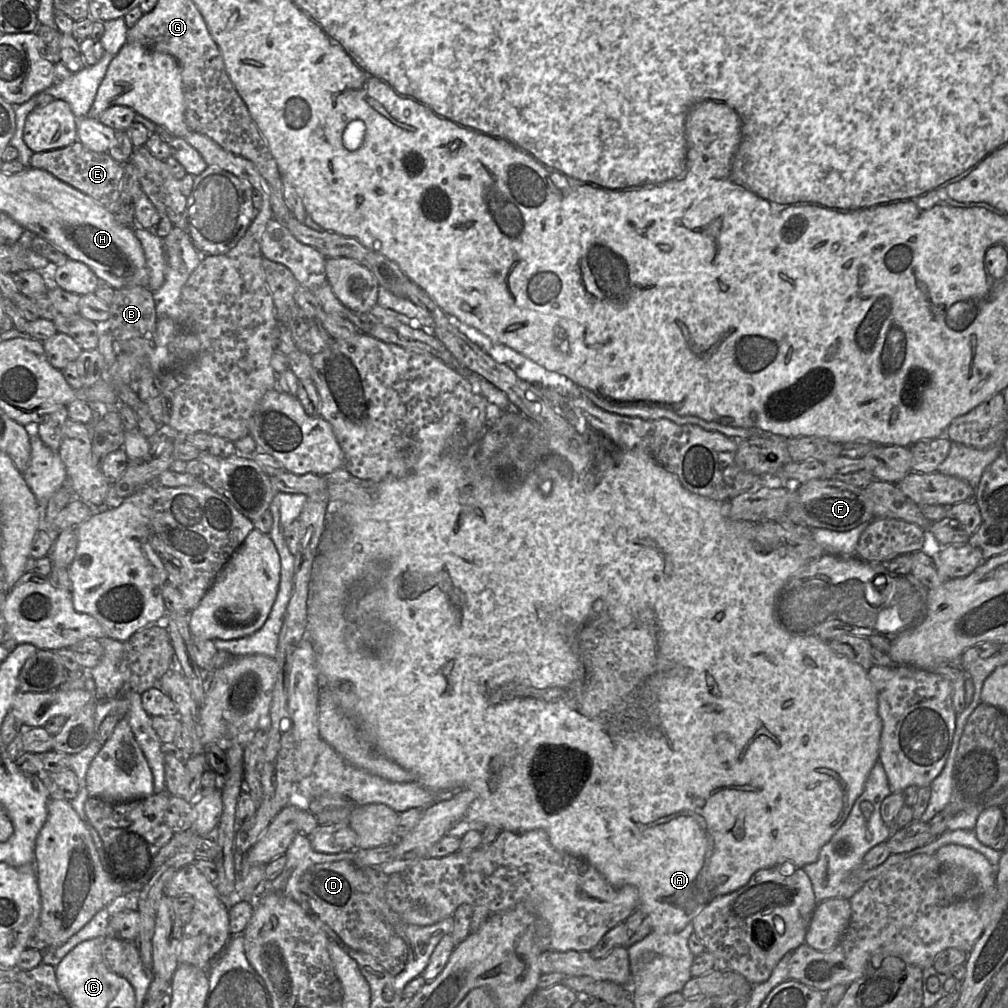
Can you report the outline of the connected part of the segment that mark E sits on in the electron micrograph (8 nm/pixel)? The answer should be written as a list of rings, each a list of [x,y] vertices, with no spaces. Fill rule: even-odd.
[[[81,142],[60,149],[33,153],[30,166],[49,172],[59,180],[92,197],[112,213],[119,211],[120,184],[125,163],[115,161],[108,152],[95,152]]]

